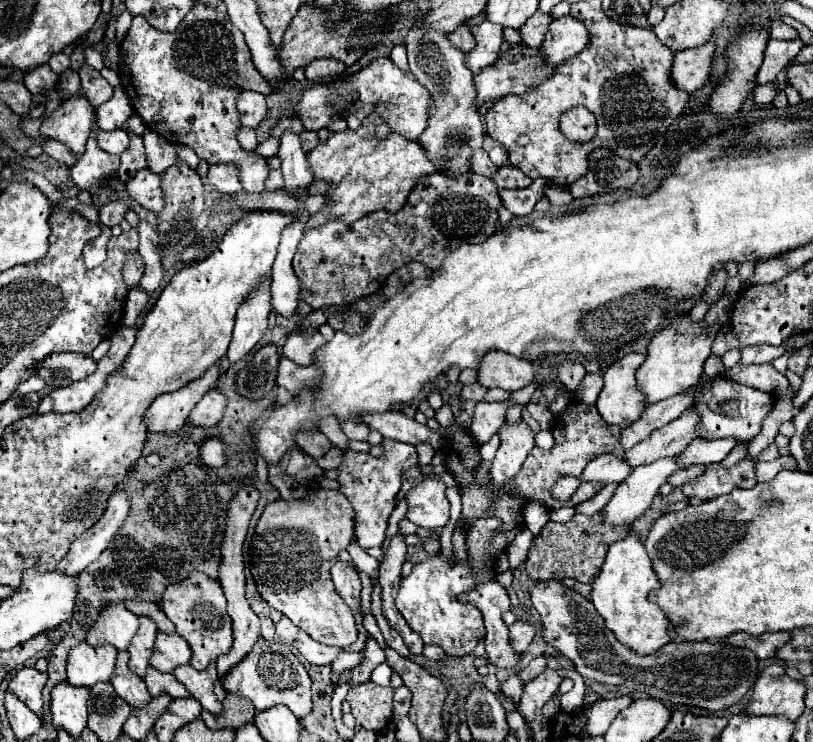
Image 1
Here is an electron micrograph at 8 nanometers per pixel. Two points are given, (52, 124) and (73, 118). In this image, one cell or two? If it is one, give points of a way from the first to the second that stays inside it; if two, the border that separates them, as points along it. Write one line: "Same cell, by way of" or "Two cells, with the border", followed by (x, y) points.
Same cell, by way of (64, 121)

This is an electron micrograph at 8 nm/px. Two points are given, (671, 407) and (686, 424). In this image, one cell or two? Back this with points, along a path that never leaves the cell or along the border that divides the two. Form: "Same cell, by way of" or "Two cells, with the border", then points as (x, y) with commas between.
Two cells, with the border (646, 439), (654, 430), (667, 426), (672, 420), (679, 418), (684, 413), (684, 410), (692, 408)

